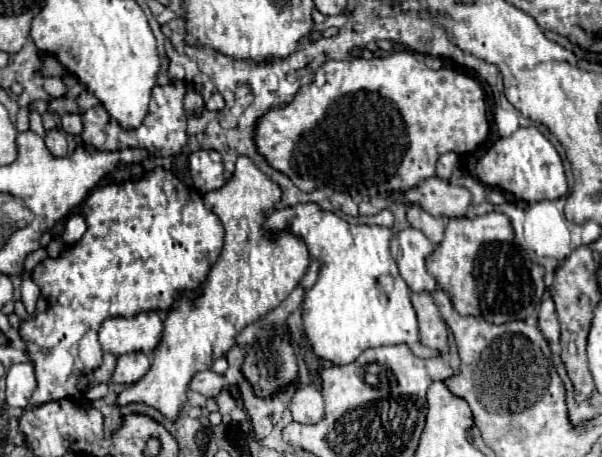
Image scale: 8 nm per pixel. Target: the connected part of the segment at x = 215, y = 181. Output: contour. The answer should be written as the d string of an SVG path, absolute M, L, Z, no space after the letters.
M200 149L190 155L190 175L192 175L194 187L200 193L216 191L226 183L222 157L218 155L218 151L212 151L212 149L210 151Z

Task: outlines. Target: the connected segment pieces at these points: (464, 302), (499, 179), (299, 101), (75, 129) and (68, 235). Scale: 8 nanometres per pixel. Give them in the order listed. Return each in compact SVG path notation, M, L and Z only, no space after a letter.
M486 213L480 217L452 217L446 223L444 239L434 247L426 259L428 273L438 281L440 289L452 299L454 309L460 315L478 315L490 323L506 323L514 319L528 319L540 305L544 293L544 267L532 263L528 253L514 243L514 231L510 221L498 213Z
M518 129L512 137L498 139L488 153L478 161L476 175L484 185L510 191L526 203L538 203L542 199L560 199L568 193L568 183L562 167L562 159L554 145L536 129Z
M396 51L386 57L326 61L314 81L300 87L284 107L266 111L254 127L258 153L270 167L284 173L304 191L332 189L372 199L384 193L406 193L428 177L436 177L436 159L442 153L470 153L490 132L484 91L480 83L454 69L428 69L410 51Z
M62 115L62 129L72 135L82 133L82 119L80 115Z
M74 215L66 221L66 229L64 229L64 235L62 235L62 241L64 245L72 247L74 243L78 243L82 239L82 235L86 233L86 221L82 215Z

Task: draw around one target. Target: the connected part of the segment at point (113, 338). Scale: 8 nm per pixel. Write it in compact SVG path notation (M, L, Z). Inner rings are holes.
M156 311L140 313L138 317L110 317L100 327L100 345L104 353L124 355L142 351L150 355L160 343L164 323Z

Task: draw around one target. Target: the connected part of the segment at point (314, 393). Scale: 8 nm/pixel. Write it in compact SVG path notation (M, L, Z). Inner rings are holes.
M296 385L290 397L290 413L298 423L318 423L324 415L322 395L314 385Z

